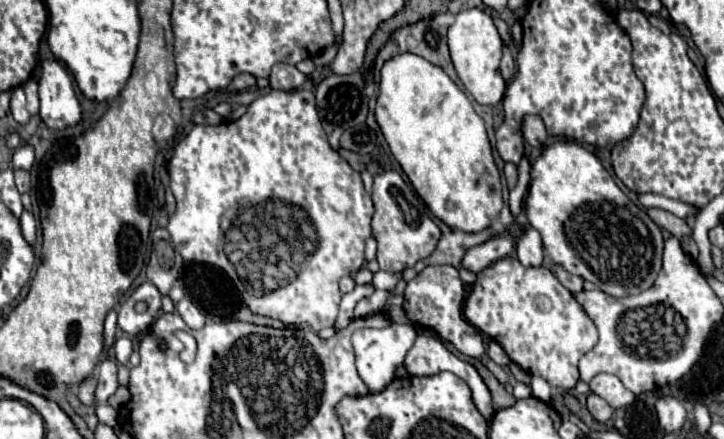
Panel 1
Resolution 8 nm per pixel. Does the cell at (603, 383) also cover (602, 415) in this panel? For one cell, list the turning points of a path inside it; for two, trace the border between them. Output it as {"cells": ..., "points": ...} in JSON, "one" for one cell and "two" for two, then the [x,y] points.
{"cells":"two","points":[[591,393],[597,394],[598,396],[600,396],[600,398],[603,398],[615,411]]}

